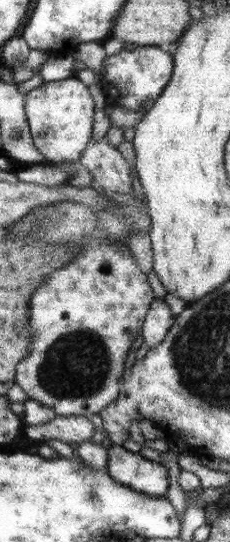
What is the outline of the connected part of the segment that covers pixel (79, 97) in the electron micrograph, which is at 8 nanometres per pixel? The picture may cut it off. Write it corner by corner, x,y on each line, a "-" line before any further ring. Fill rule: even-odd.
78,77
44,82
25,95
26,121
36,149
50,164
76,162
93,136
94,98

